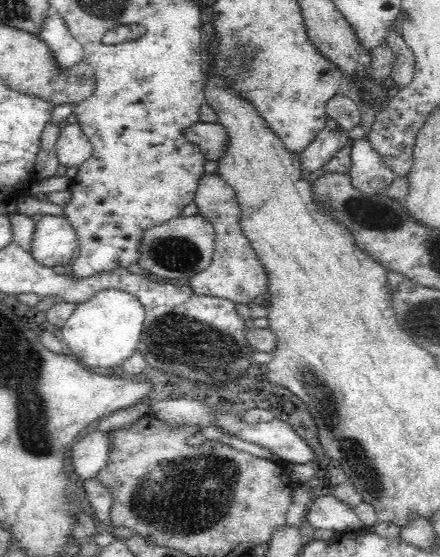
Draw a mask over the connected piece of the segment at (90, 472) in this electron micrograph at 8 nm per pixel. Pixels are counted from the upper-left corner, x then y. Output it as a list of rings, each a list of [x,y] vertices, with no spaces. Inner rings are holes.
[[[94,429],[77,439],[77,443],[70,448],[73,467],[80,481],[96,477],[105,467],[110,452],[111,433],[111,431]]]

